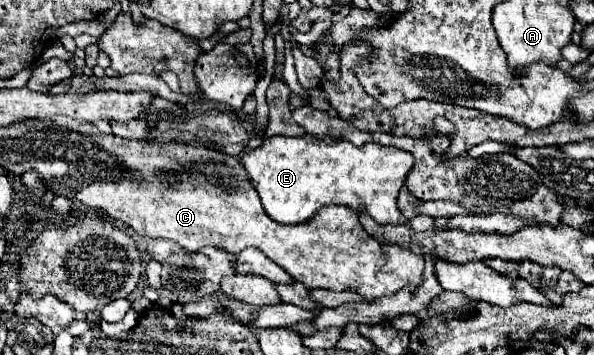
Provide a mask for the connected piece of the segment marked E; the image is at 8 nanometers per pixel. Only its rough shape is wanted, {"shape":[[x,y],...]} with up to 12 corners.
{"shape":[[267,137],[241,161],[267,215],[349,205],[381,225],[413,155]]}

